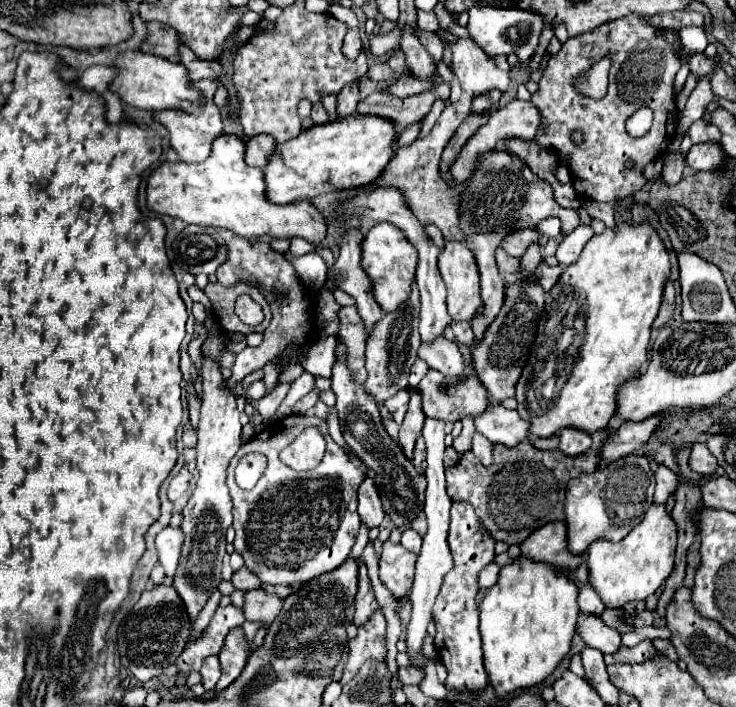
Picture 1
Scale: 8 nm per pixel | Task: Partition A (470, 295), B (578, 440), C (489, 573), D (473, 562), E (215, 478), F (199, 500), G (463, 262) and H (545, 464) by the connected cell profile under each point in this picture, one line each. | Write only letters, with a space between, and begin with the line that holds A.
A G
B
C
D
E F
H

